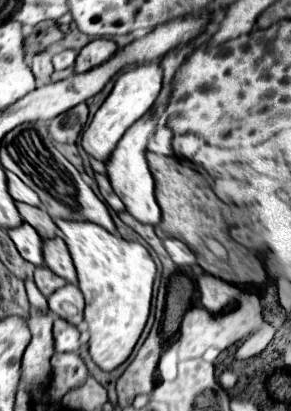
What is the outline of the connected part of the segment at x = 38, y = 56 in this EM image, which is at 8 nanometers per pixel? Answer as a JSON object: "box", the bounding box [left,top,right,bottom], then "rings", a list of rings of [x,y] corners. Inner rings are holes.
{"box":[30,48,54,84],"rings":[[[50,48],[40,50],[40,52],[36,52],[36,54],[32,56],[32,64],[30,64],[32,74],[34,74],[34,78],[36,78],[38,82],[42,82],[42,84],[48,84],[48,82],[50,82],[50,74],[54,72],[50,58],[52,58]]]}

